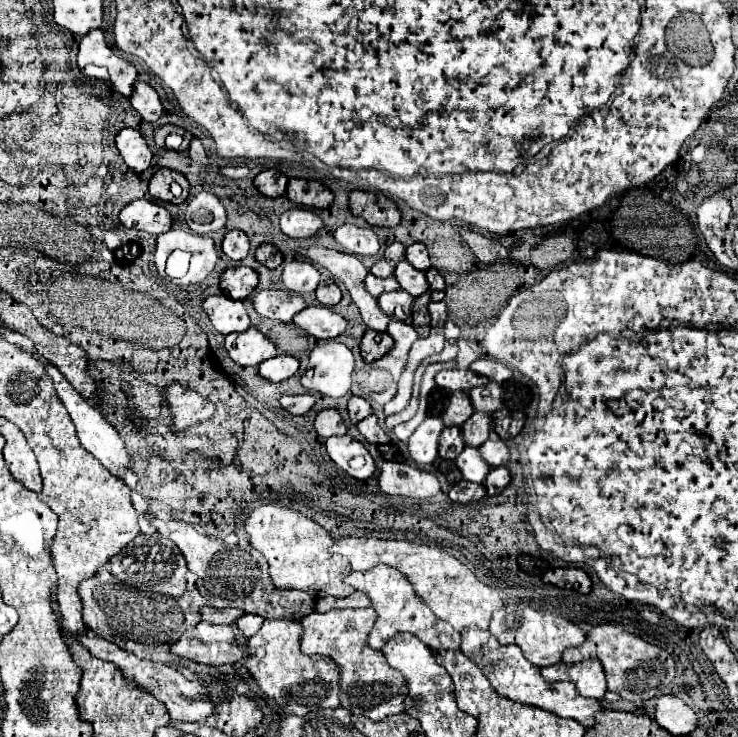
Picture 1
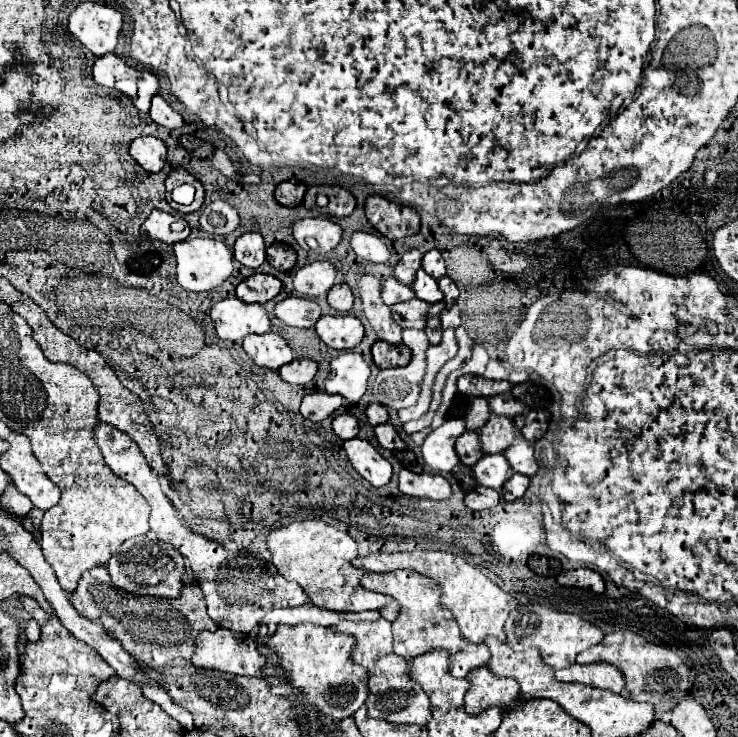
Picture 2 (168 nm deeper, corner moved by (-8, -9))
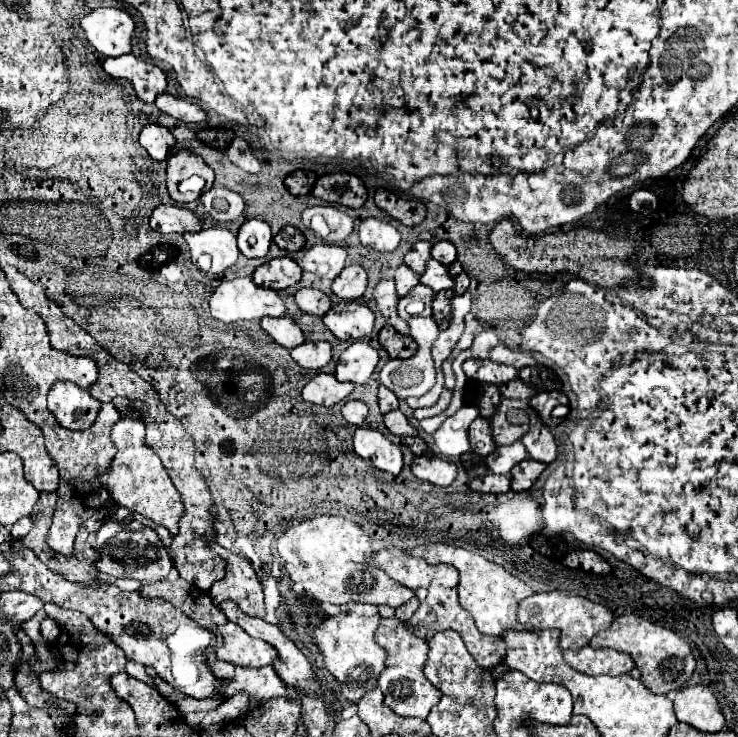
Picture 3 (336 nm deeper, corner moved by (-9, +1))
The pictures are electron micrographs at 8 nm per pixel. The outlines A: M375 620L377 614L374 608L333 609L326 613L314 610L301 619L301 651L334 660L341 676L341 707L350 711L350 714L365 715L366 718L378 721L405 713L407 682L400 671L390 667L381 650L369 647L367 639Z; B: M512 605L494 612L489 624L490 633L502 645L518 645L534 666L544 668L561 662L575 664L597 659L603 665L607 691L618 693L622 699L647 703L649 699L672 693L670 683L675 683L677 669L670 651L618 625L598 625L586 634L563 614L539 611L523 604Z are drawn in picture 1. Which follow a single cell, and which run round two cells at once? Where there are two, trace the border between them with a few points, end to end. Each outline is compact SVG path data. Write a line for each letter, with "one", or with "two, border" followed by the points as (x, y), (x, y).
A: one
B: two, border (587, 634), (578, 646), (569, 647), (562, 653), (562, 661)

